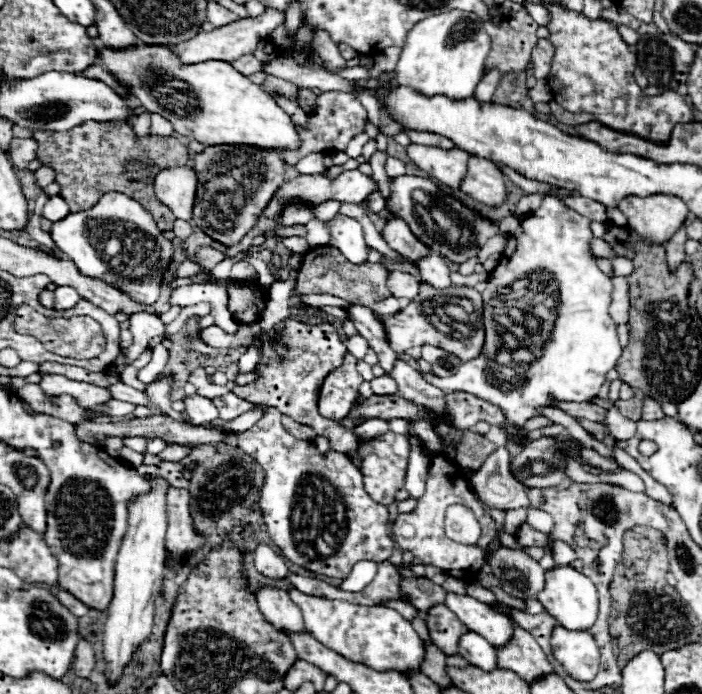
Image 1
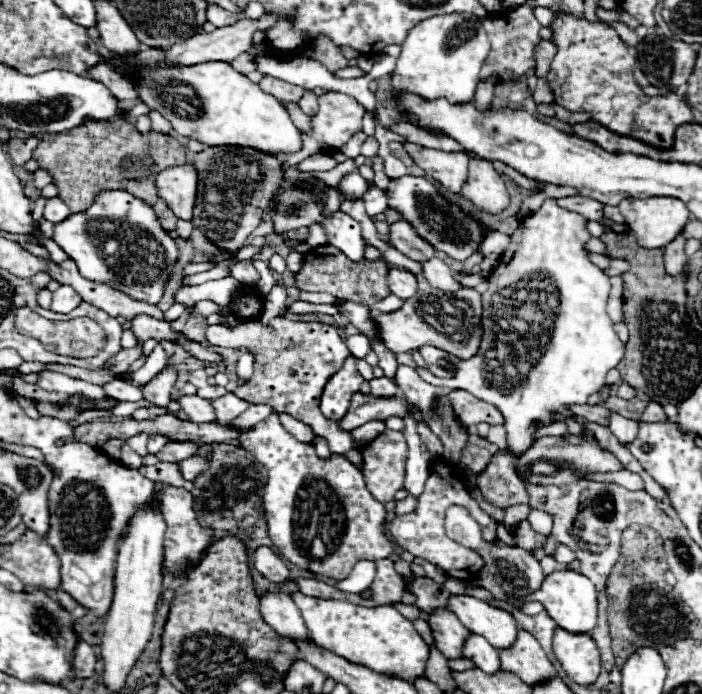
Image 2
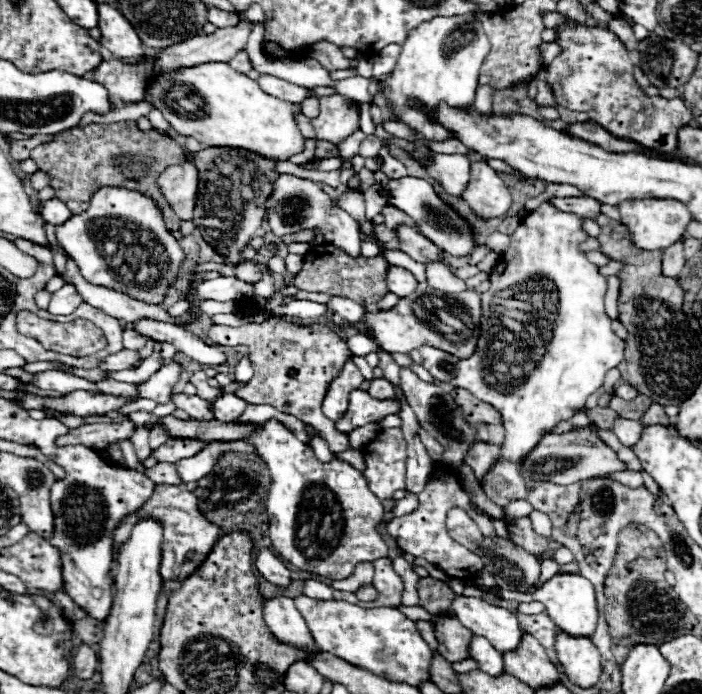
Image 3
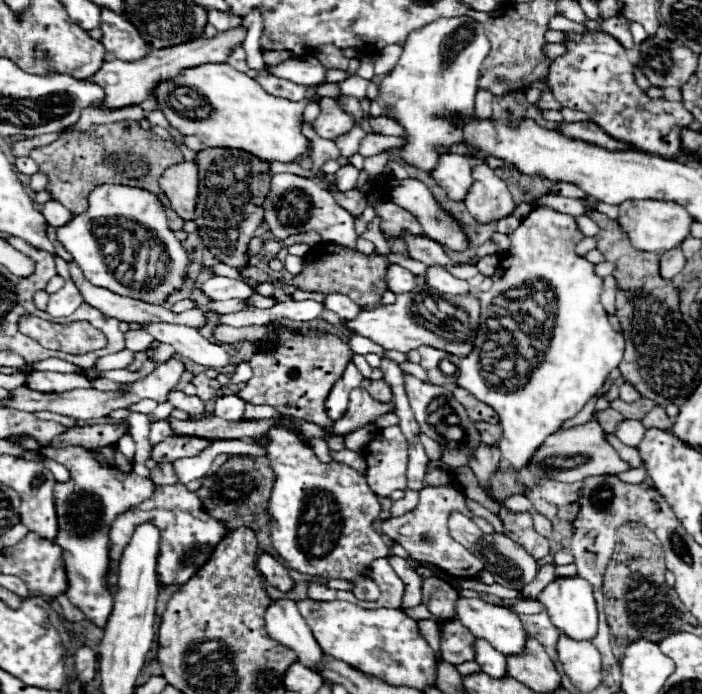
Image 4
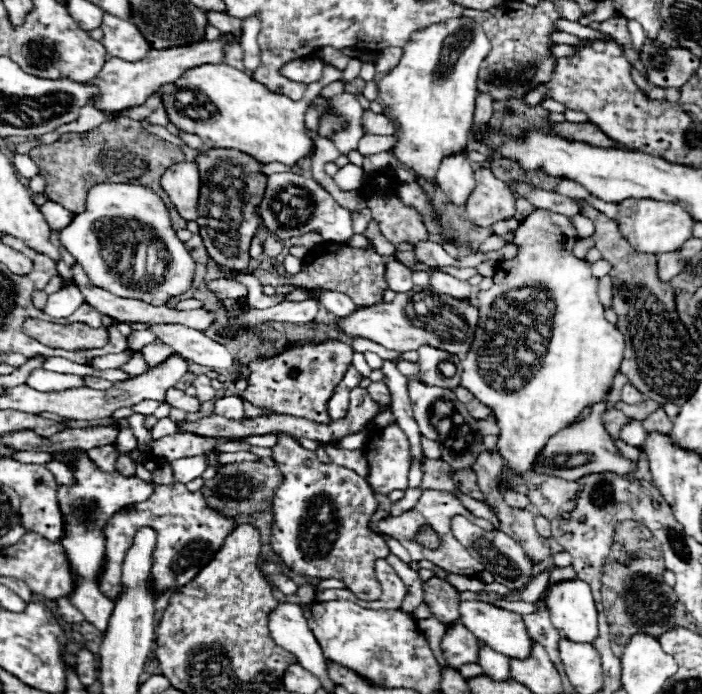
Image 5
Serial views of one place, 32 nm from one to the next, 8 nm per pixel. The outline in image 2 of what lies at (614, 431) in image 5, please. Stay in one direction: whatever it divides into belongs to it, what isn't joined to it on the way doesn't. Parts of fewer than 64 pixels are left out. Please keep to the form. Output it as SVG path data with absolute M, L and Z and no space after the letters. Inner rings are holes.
M582 404L582 406L572 406L570 410L572 410L574 416L584 416L586 420L596 422L600 426L610 426L610 414L612 414L612 410L608 410L604 406L588 406L588 404Z

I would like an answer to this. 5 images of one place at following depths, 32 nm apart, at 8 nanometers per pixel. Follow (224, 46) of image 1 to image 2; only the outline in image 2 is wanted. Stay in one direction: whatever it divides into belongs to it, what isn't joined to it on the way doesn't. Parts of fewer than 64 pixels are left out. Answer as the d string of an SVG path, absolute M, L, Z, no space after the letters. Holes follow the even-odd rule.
M266 14L260 20L238 20L238 24L226 26L226 28L216 28L210 34L198 34L192 36L190 40L184 40L182 44L174 44L166 50L166 62L170 64L182 64L182 66L194 66L194 64L202 64L202 62L230 62L234 60L234 56L240 56L242 52L250 52L250 40L252 34L256 30L268 30L272 24L276 22L274 14Z

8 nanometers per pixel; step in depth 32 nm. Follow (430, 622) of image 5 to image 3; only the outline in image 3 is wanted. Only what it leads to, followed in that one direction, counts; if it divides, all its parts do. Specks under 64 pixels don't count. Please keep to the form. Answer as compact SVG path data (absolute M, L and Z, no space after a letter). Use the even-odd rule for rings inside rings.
M418 620L416 621L416 627L422 638L433 649L437 650L438 641L435 637L435 629L431 621Z

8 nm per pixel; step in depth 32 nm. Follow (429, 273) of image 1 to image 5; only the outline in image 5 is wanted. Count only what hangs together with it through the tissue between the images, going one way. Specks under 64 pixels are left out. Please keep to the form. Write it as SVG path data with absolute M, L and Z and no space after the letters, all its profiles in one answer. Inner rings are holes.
M434 272L432 278L430 278L430 286L436 290L436 292L442 292L442 294L448 294L448 296L454 296L454 298L460 298L460 300L468 300L472 298L472 290L470 290L470 284L468 282L462 282L446 272Z

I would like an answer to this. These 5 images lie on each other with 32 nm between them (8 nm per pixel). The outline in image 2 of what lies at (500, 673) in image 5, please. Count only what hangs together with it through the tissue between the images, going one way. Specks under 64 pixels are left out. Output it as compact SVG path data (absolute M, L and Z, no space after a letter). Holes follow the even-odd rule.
M470 634L470 638L464 644L464 656L470 658L480 670L484 670L488 674L494 674L500 670L498 650L492 644L488 644L488 640L482 636Z

